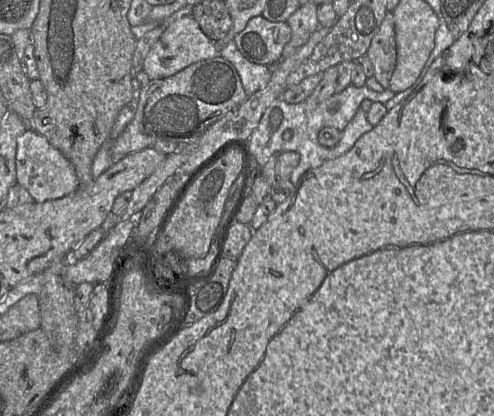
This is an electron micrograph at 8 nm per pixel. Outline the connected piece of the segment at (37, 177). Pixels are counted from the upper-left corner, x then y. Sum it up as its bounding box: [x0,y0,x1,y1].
[16,129,79,203]

